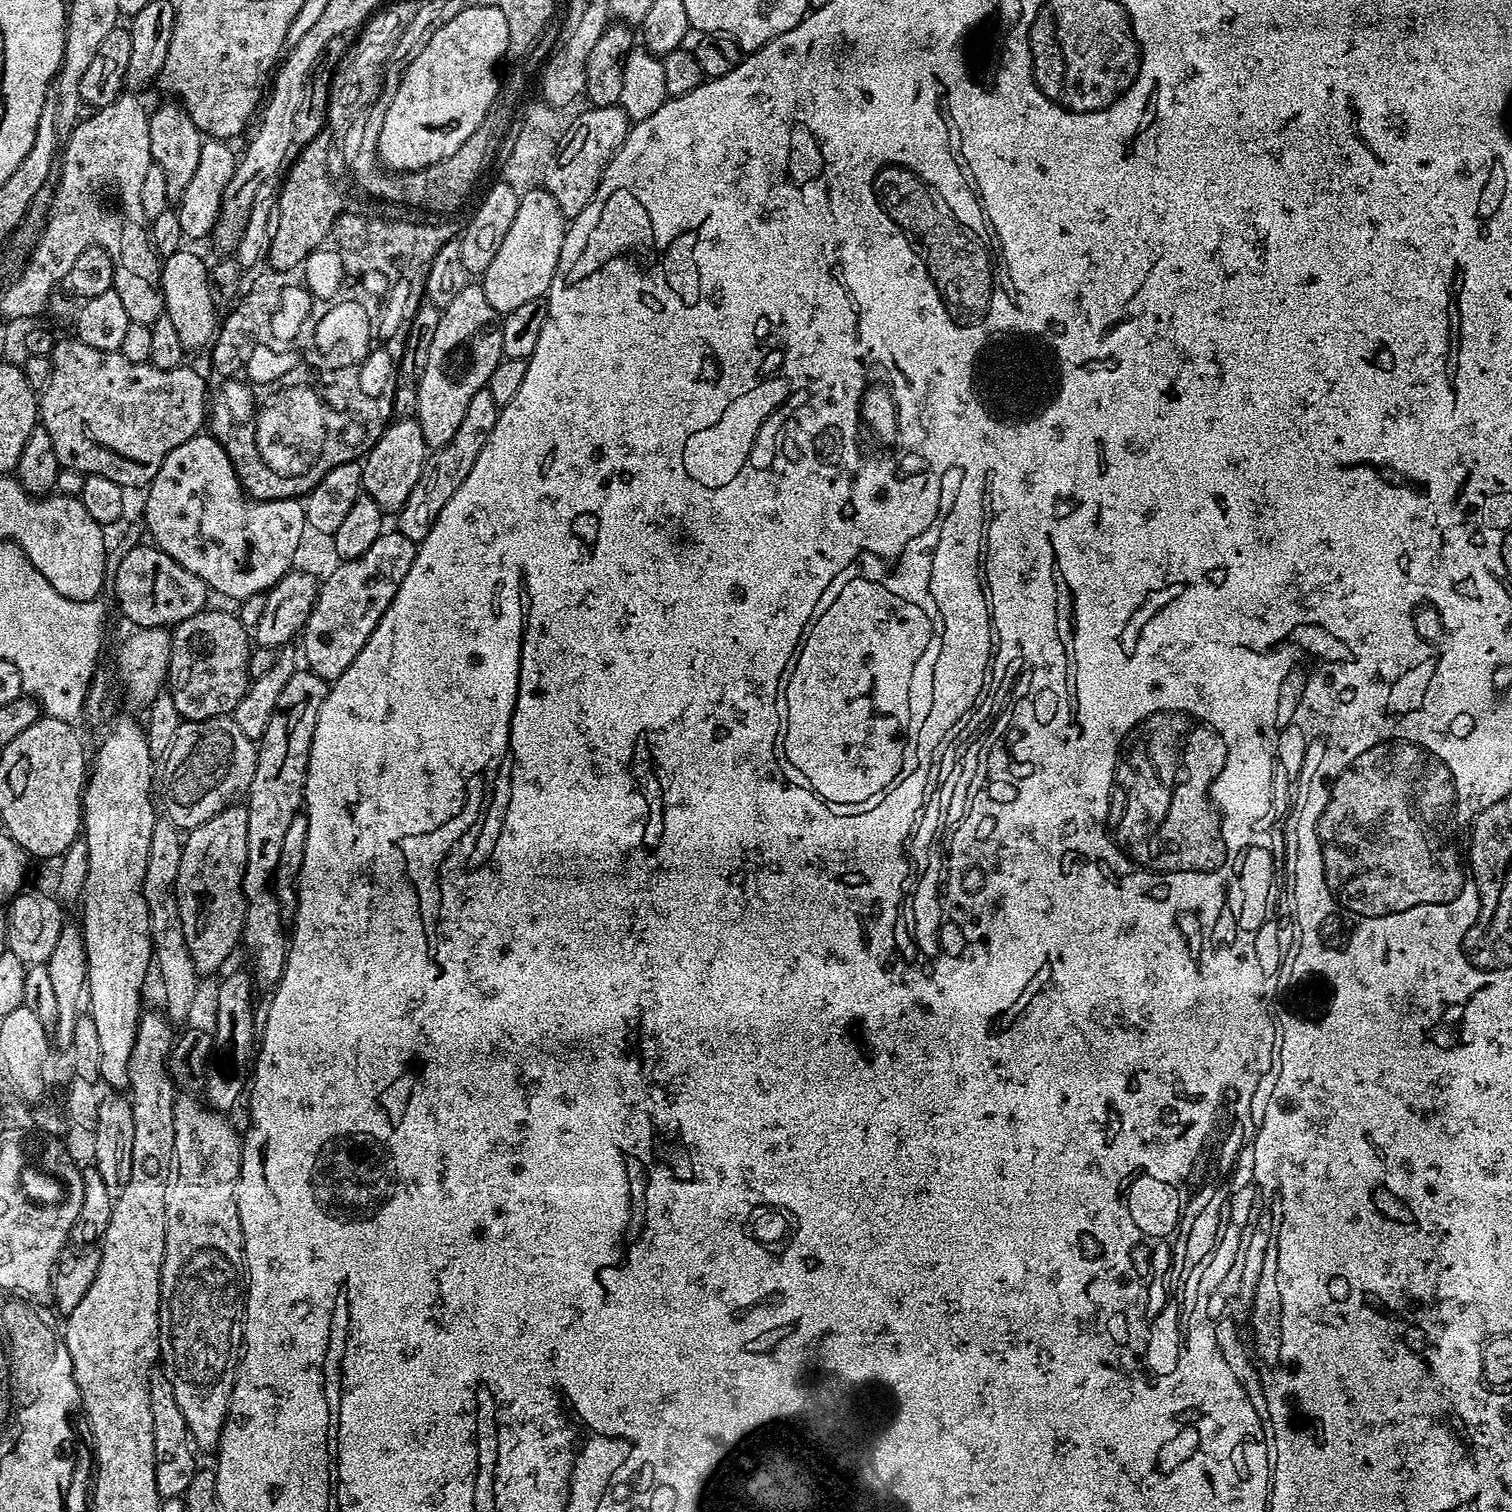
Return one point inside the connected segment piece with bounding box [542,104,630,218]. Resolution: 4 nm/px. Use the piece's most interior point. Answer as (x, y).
(573, 177)

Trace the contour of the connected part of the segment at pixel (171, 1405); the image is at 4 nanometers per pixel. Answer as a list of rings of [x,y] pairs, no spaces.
[[[153,1367],[148,1376],[150,1390],[150,1414],[154,1417],[154,1462],[156,1463],[156,1485],[161,1498],[169,1500],[175,1496],[183,1497],[198,1471],[197,1453],[188,1434],[186,1418],[178,1410],[178,1398],[174,1398],[174,1386],[163,1367]]]

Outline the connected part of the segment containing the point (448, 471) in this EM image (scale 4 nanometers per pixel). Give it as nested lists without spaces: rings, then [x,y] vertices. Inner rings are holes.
[[[488,388],[478,390],[474,398],[470,398],[470,406],[466,410],[466,418],[462,418],[462,426],[458,426],[454,438],[444,448],[437,448],[429,455],[422,466],[422,474],[418,474],[418,482],[414,482],[414,490],[410,490],[410,498],[395,513],[395,531],[406,538],[417,542],[430,534],[430,526],[442,514],[442,506],[454,498],[454,493],[462,482],[466,482],[466,474],[474,470],[474,462],[478,462],[478,454],[482,454],[482,446],[486,446],[486,438],[490,438],[490,430],[494,430],[494,422],[500,417],[500,409],[497,408],[494,398]]]

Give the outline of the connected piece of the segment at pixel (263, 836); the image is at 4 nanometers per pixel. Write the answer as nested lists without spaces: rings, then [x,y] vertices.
[[[298,670],[294,674],[294,678],[290,678],[290,682],[286,682],[286,687],[282,690],[281,696],[278,698],[278,706],[274,706],[274,714],[270,714],[270,726],[266,726],[266,734],[258,742],[256,749],[256,769],[254,770],[254,778],[250,782],[246,793],[246,807],[248,809],[248,821],[246,822],[246,870],[244,871],[244,901],[248,903],[246,906],[246,918],[244,919],[244,934],[242,937],[242,948],[248,951],[248,960],[252,963],[250,967],[250,975],[257,985],[260,984],[264,988],[271,989],[282,978],[284,973],[284,963],[288,957],[289,941],[280,931],[285,931],[286,916],[280,911],[280,903],[276,897],[276,889],[274,887],[274,877],[276,875],[276,867],[278,866],[278,854],[282,851],[282,845],[286,829],[289,828],[290,822],[294,822],[296,816],[301,815],[304,806],[304,783],[306,782],[306,774],[308,773],[308,763],[310,762],[310,746],[314,742],[314,726],[318,726],[318,710],[322,710],[322,702],[326,698],[328,689],[330,687],[329,681],[318,678],[318,674],[307,670]]]

